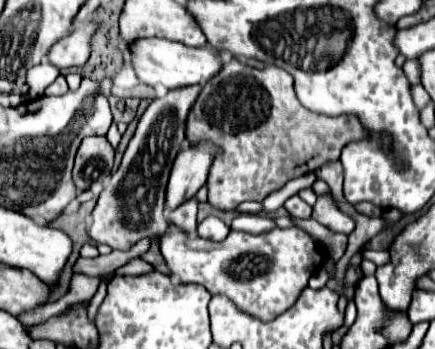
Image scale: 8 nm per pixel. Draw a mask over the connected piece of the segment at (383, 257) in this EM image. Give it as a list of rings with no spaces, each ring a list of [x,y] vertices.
[[[386,249],[380,251],[364,250],[362,252],[362,258],[374,261],[374,263],[376,263],[378,267],[388,263],[388,261],[390,260],[390,254]]]

